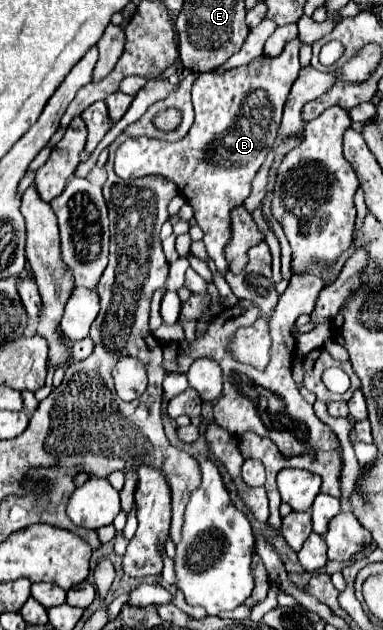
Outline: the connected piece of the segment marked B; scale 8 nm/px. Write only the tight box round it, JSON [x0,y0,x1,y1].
[114,38,300,274]

